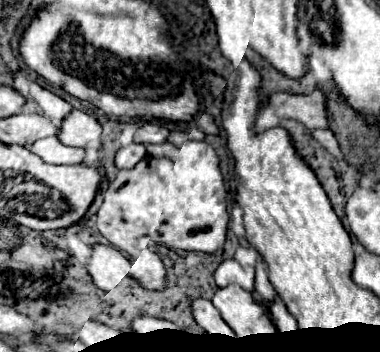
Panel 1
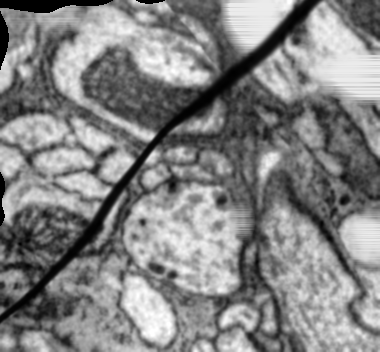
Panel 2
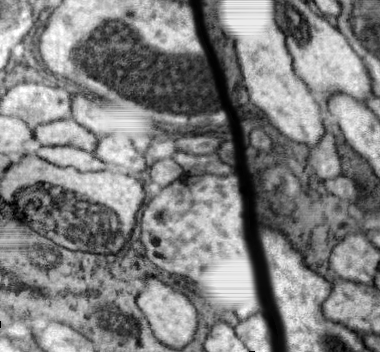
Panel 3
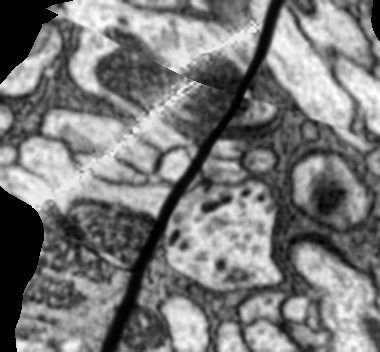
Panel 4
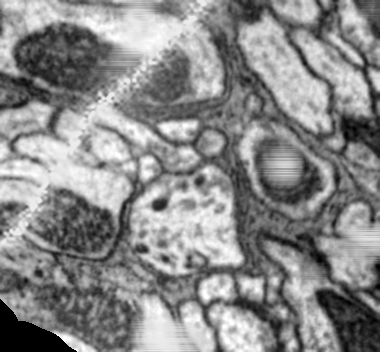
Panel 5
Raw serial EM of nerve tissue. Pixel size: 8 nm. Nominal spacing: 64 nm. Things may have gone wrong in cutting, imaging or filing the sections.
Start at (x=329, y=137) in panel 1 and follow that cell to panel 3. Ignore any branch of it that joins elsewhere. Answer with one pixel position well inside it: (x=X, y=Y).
(x=340, y=186)

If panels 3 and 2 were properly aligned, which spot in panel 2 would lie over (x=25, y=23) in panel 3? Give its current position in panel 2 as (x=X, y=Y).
(x=30, y=43)

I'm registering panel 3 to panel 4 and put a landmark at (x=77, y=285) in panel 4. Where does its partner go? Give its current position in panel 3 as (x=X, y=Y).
(x=27, y=271)

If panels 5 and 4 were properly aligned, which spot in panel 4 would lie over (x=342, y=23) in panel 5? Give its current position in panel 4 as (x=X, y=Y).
(x=368, y=36)

